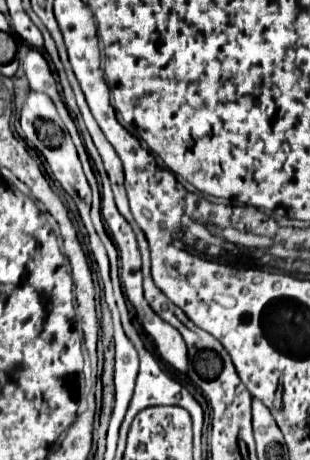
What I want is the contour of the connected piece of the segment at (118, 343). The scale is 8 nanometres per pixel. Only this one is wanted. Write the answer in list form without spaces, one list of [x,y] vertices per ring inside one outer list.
[[[119,312],[112,313],[115,322],[115,394],[133,394],[139,358],[133,344],[123,332]]]

